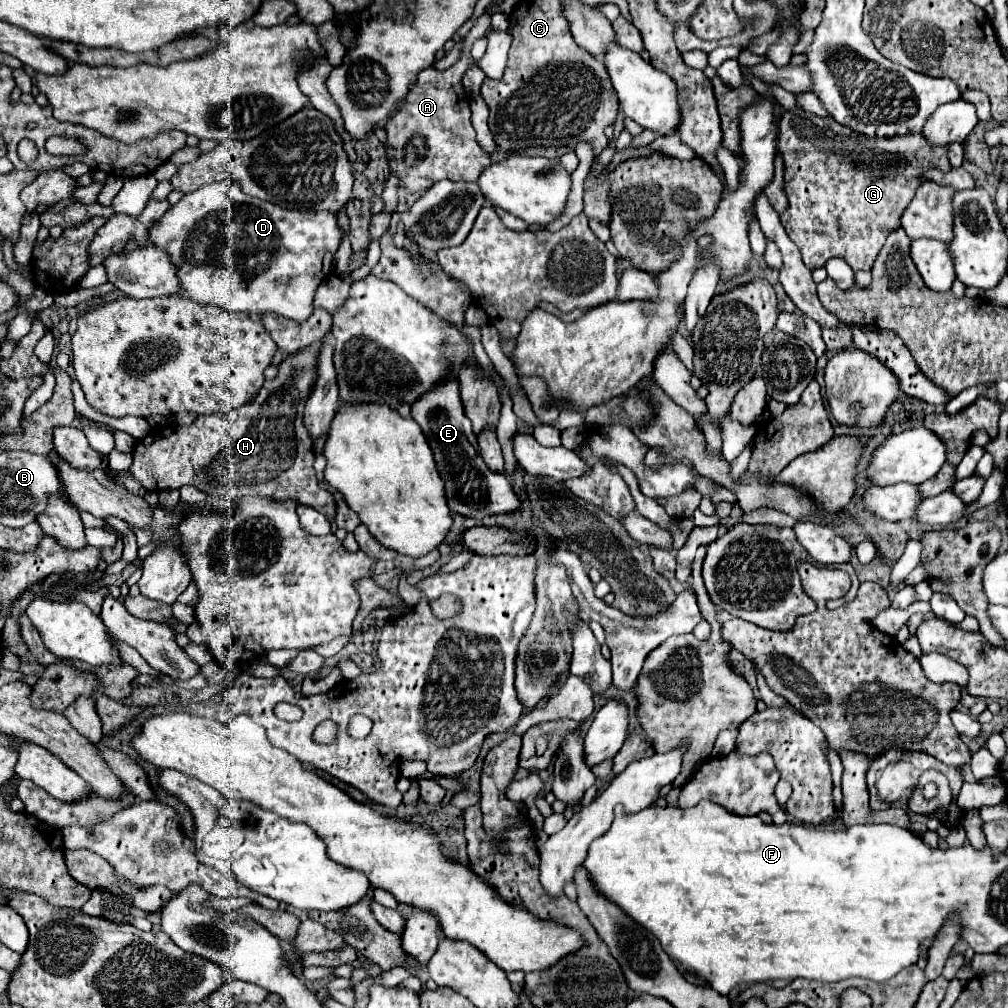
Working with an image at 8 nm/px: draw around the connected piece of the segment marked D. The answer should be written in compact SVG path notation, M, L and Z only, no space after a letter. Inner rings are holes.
M218 181L186 193L148 229L150 243L166 251L172 265L176 265L180 281L178 297L186 297L202 305L218 305L230 313L250 311L252 315L260 315L264 311L272 311L294 321L310 317L314 291L328 275L324 269L332 269L334 253L338 251L344 235L346 233L338 225L336 213L306 213L284 209L258 197L252 199L242 193L236 181Z

